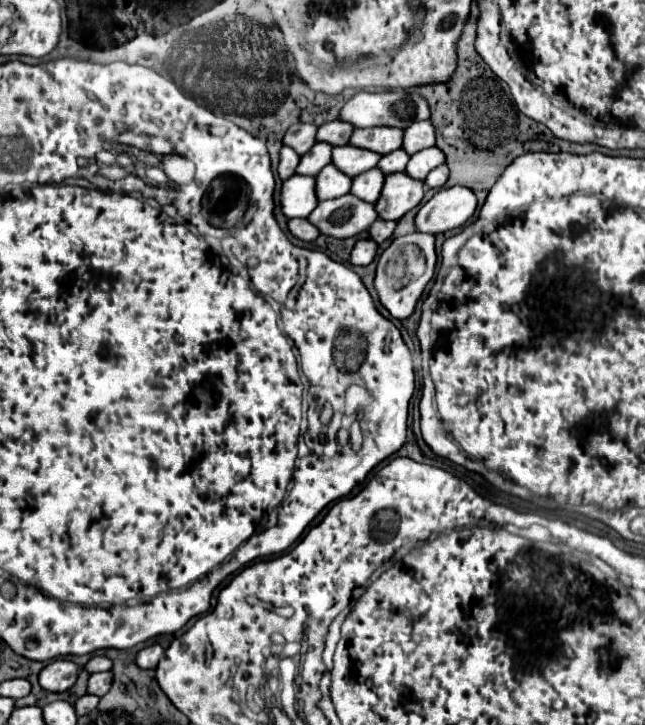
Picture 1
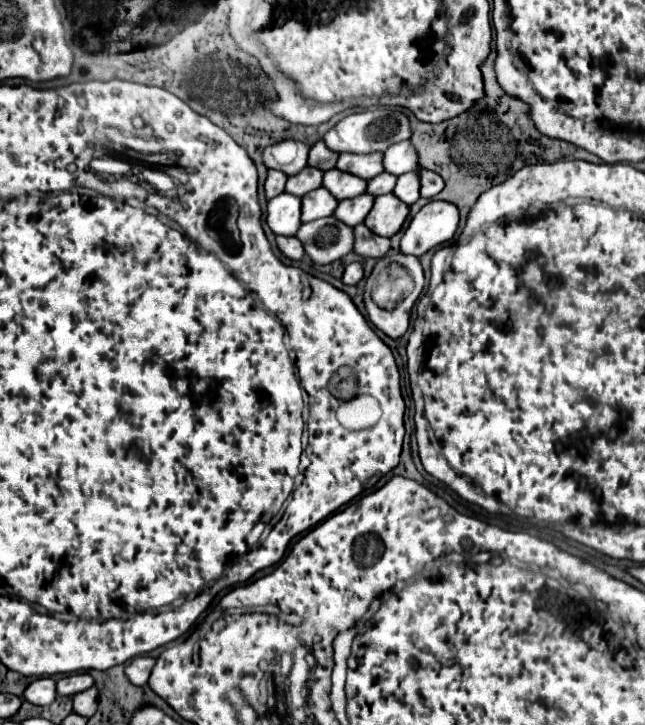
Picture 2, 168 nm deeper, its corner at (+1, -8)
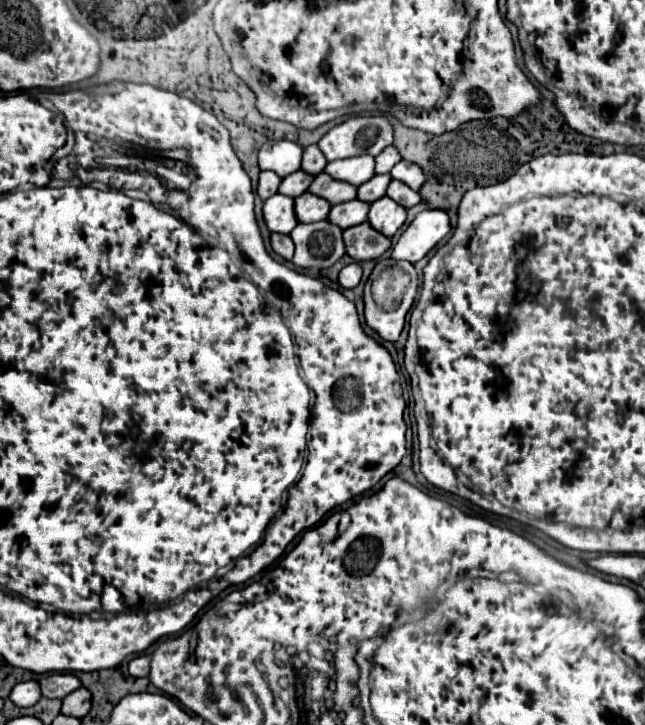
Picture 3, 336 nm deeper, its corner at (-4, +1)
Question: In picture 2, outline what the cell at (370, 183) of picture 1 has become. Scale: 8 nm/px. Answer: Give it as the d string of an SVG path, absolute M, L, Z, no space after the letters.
M368 193L358 195L356 199L344 199L344 201L338 203L334 215L340 221L354 227L354 225L358 225L358 223L362 223L366 219L366 215L372 209L372 203L374 203L374 195L368 195Z

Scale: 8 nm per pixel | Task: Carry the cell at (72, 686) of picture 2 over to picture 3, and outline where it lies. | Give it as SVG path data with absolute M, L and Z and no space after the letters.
M49 674L39 680L43 698L65 698L73 690L81 688L81 682L73 674Z

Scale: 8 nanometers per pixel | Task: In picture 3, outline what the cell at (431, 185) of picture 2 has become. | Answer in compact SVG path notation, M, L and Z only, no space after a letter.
M405 160L397 162L397 164L393 166L393 170L389 172L389 176L391 176L393 180L405 182L411 190L419 190L419 186L425 182L425 174L423 174L423 170L421 170L417 164L413 164L413 162L405 162Z

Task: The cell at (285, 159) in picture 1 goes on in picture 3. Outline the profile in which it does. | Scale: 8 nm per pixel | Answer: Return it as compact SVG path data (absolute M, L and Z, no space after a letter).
M261 172L259 174L259 184L257 184L257 194L261 200L267 200L271 198L273 194L277 194L277 188L279 188L279 182L281 178L277 178L275 172Z

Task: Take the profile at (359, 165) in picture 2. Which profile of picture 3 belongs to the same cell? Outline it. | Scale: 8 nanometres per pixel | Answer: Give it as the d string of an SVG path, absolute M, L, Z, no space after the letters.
M361 156L361 158L345 158L345 160L329 162L323 172L327 172L331 178L337 178L341 182L349 182L351 186L361 186L363 182L375 176L375 158Z

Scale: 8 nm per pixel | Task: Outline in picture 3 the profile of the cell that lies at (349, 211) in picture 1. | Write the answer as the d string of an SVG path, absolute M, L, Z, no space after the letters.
M327 220L297 224L289 236L295 244L293 264L305 270L331 268L345 254L341 228L331 226Z

